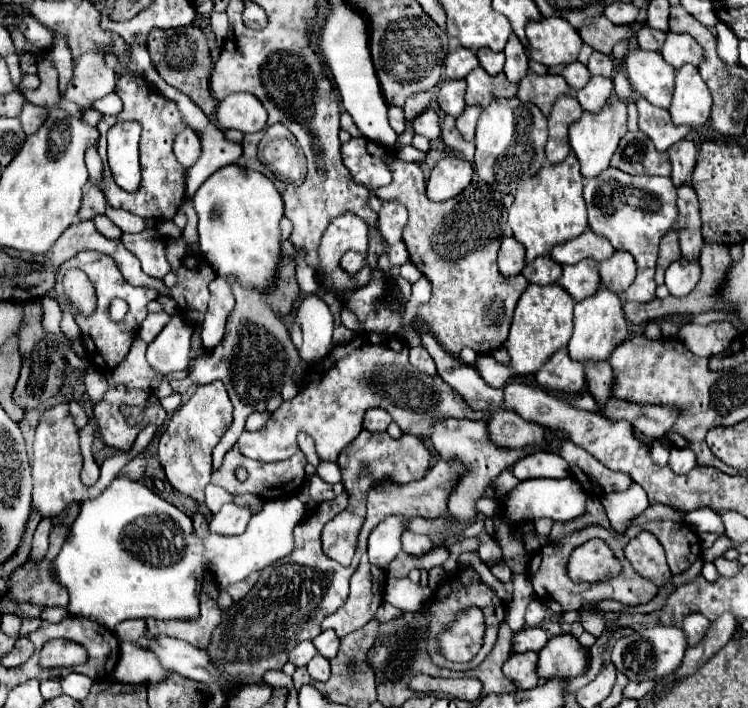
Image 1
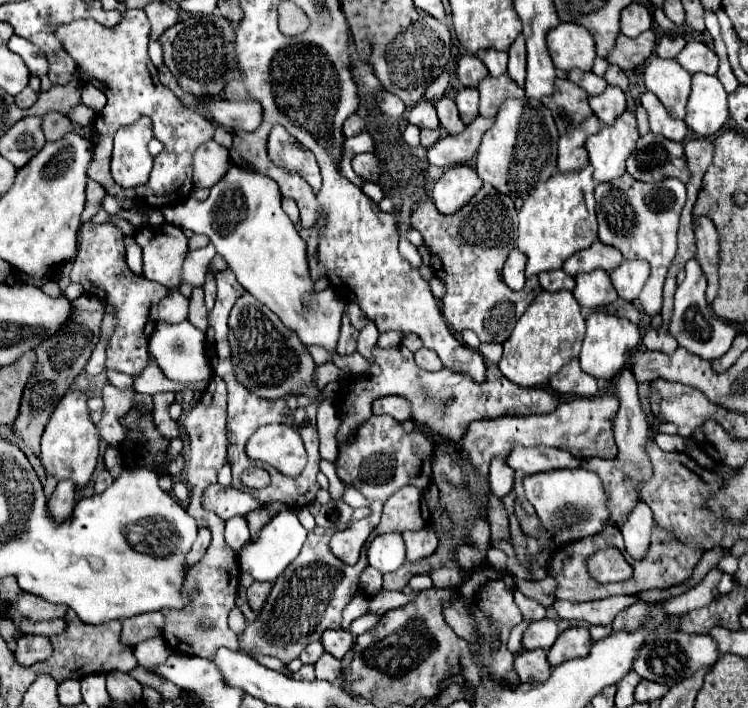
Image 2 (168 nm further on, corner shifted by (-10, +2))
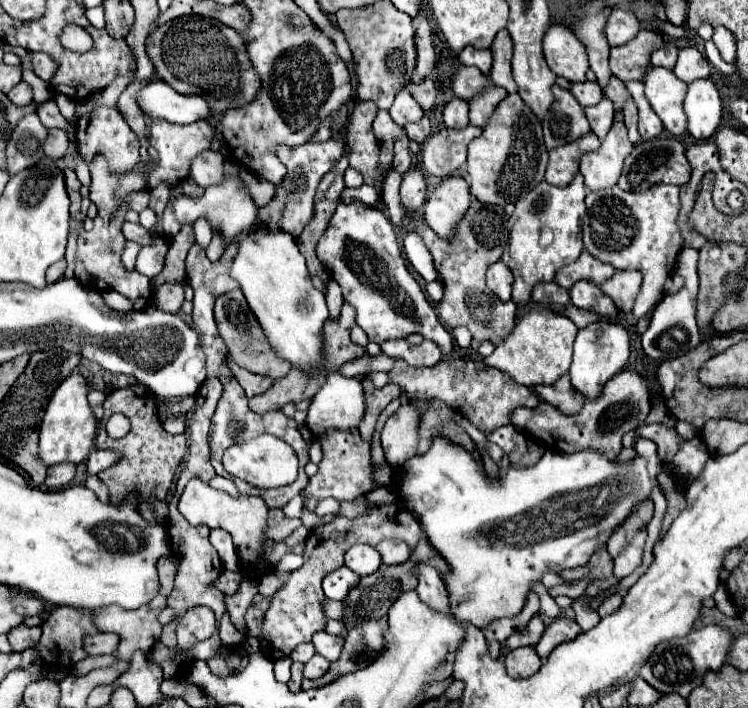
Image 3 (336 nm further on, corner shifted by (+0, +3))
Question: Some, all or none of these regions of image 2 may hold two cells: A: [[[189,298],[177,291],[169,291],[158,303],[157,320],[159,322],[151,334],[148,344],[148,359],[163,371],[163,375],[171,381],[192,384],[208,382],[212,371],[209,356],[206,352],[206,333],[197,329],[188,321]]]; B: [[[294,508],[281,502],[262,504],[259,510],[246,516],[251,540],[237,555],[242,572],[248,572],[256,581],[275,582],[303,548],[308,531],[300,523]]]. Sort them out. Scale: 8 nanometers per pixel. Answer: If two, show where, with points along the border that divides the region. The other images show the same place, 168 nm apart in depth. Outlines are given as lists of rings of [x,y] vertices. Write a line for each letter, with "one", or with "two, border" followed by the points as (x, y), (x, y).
A: two, border (186, 320), (183, 319), (178, 322), (159, 321)
B: two, border (287, 508), (284, 507), (258, 533), (253, 541)

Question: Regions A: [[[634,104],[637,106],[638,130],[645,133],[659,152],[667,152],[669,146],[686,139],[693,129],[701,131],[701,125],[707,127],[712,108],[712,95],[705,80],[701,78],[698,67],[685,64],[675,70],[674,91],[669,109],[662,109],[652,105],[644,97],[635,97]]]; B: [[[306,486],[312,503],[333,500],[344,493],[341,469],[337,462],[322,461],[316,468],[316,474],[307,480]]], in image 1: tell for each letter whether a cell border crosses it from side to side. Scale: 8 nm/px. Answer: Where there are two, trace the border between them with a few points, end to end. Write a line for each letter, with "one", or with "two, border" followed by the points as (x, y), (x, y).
A: two, border (668, 110), (670, 119), (675, 124), (686, 123), (694, 128)
B: two, border (315, 474), (328, 482), (341, 482)

